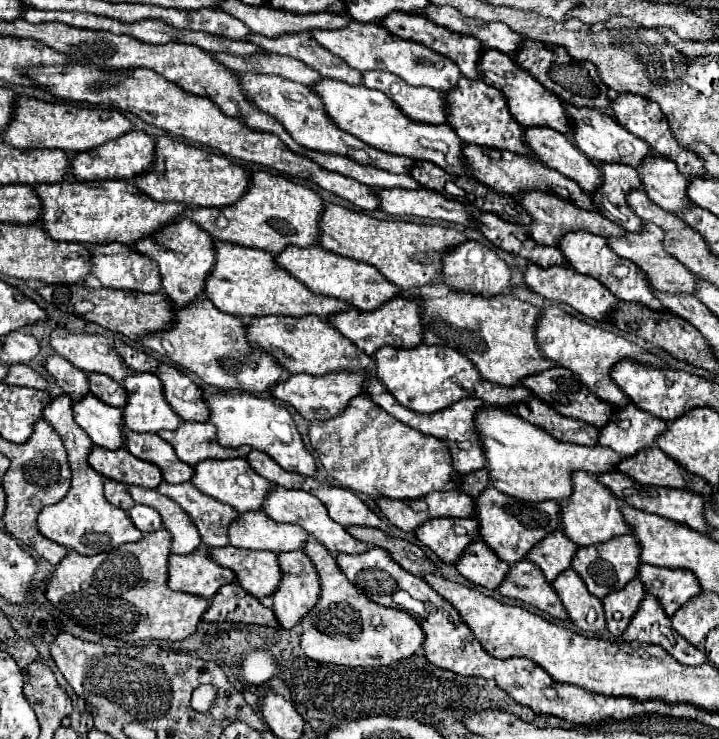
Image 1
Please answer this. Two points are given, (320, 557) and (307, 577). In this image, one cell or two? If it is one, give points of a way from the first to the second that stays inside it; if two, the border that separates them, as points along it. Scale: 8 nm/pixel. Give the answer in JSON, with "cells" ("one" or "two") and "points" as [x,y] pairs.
{"cells":"two","points":[[299,627],[300,620],[319,602],[321,590],[319,574],[302,549]]}

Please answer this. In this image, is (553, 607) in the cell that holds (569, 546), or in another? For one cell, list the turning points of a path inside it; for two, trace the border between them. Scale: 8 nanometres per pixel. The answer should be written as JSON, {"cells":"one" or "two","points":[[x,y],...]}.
{"cells":"two","points":[[526,558],[535,563],[541,569],[545,579],[551,583]]}

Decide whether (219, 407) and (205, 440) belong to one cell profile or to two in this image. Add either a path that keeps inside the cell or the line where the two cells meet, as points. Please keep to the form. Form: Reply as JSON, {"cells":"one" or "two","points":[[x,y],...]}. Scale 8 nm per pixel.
{"cells":"two","points":[[208,420],[215,425],[216,440],[223,447],[237,448],[248,445],[252,449]]}

